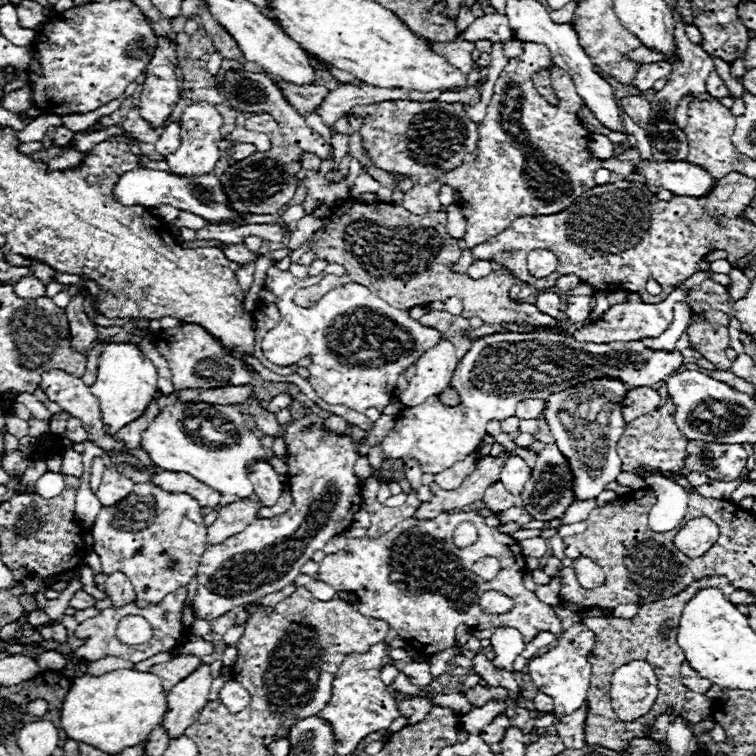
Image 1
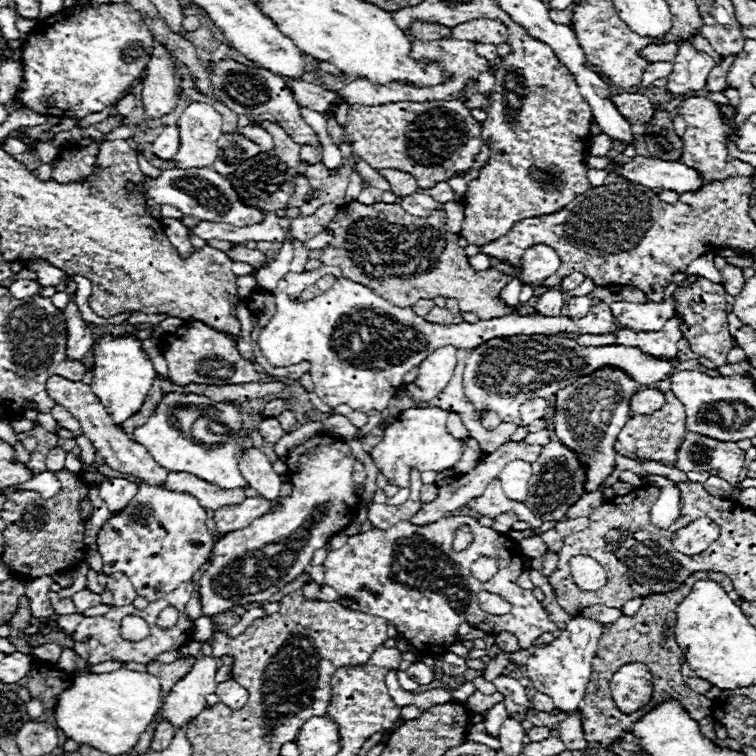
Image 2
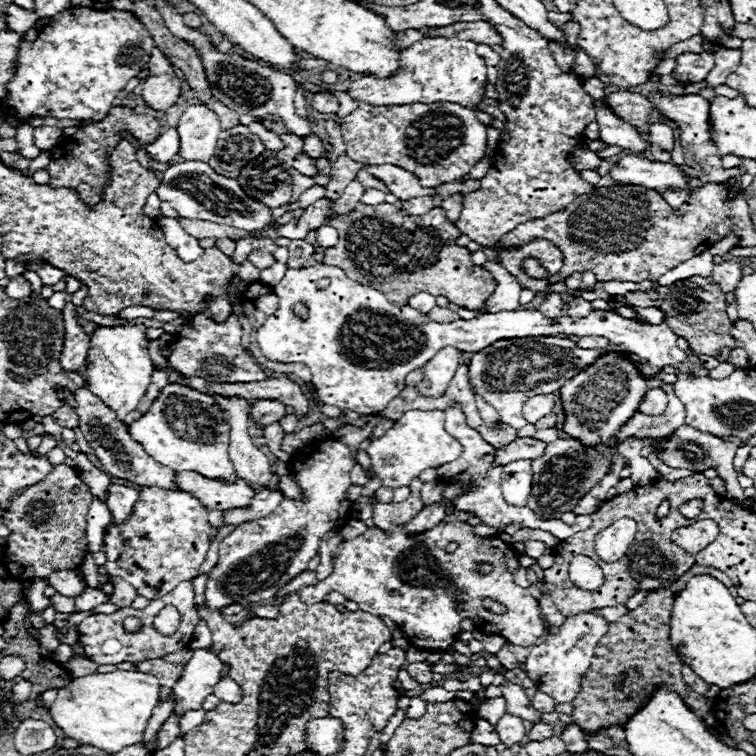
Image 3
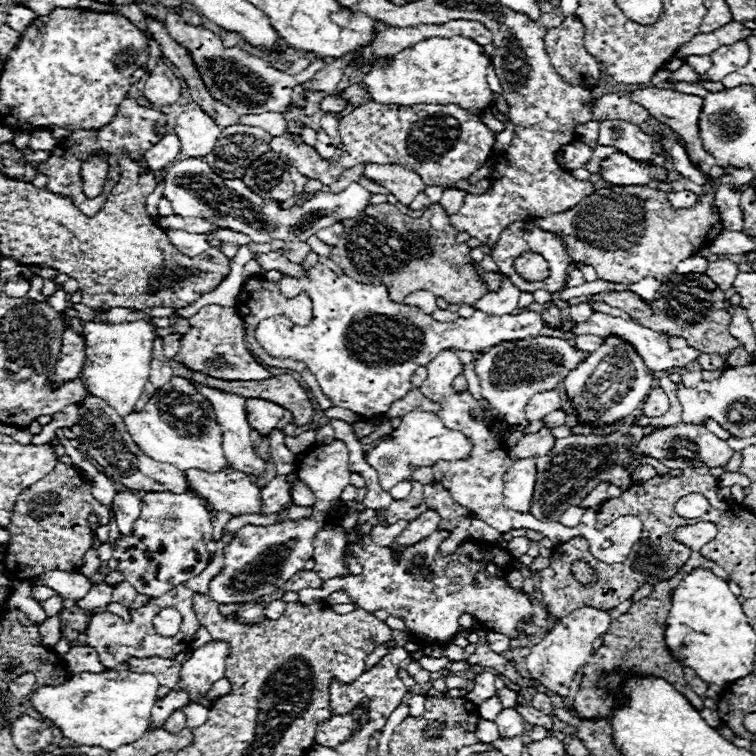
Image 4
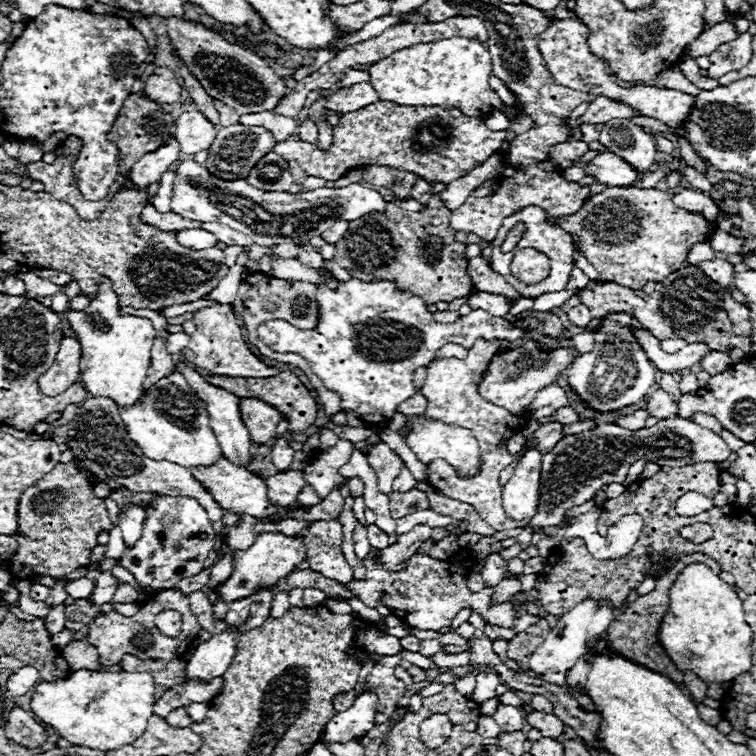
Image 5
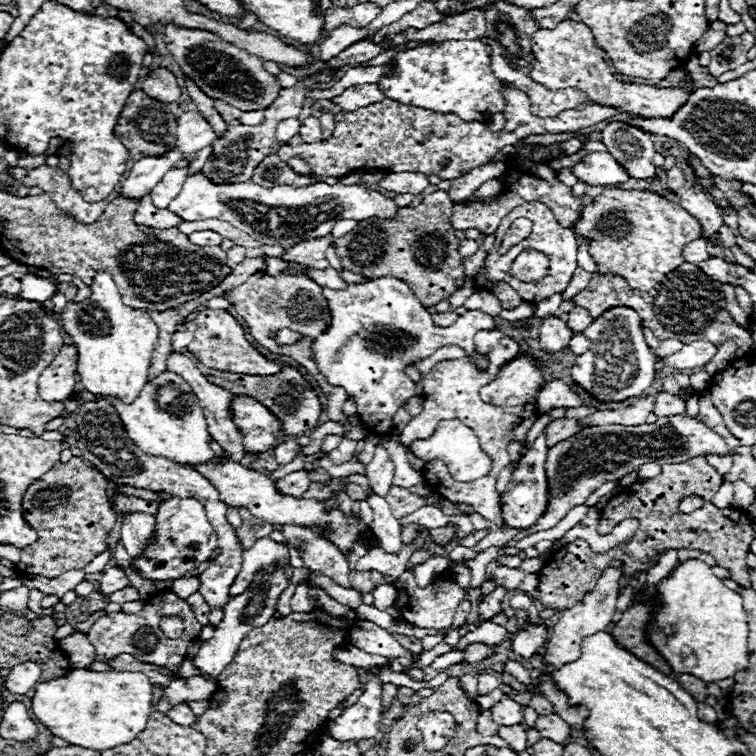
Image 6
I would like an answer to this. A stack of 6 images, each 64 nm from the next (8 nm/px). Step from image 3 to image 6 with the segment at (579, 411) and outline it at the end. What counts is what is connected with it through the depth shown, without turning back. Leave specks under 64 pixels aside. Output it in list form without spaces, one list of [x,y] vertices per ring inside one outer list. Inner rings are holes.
[[[610,308],[610,312],[596,318],[584,334],[592,340],[592,352],[576,358],[574,366],[570,368],[572,382],[600,402],[624,402],[628,398],[644,396],[654,382],[656,360],[644,340],[640,316],[632,308]]]

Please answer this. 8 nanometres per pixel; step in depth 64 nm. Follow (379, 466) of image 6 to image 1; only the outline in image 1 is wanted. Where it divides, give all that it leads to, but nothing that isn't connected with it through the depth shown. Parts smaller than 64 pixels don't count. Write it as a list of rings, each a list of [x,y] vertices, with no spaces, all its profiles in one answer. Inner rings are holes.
[[[496,332],[474,340],[454,370],[450,386],[458,392],[460,404],[444,406],[438,396],[430,396],[414,408],[400,410],[394,428],[382,440],[384,456],[416,458],[424,472],[438,474],[474,452],[486,434],[486,424],[514,416],[514,408],[522,400],[546,400],[550,394],[596,378],[618,378],[628,388],[654,386],[656,382],[666,382],[682,364],[682,352],[652,350],[640,342],[596,344],[578,342],[572,336],[552,332]]]

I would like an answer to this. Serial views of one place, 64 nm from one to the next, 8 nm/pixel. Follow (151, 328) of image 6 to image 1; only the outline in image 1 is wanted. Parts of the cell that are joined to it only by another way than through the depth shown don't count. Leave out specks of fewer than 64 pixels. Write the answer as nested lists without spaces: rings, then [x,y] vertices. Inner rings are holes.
[[[108,344],[98,358],[98,376],[90,390],[100,402],[102,422],[108,426],[108,434],[116,434],[132,420],[138,420],[148,404],[160,396],[158,390],[158,370],[134,344]]]

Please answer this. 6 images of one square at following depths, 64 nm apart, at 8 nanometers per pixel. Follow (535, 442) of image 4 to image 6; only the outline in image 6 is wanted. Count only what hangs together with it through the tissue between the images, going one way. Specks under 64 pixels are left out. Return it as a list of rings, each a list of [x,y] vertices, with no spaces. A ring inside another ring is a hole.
[[[566,418],[552,420],[552,422],[546,426],[546,430],[544,430],[544,434],[546,434],[546,446],[552,448],[558,440],[564,440],[566,436],[576,434],[578,430],[580,430],[580,428],[578,428],[576,420],[566,420]]]

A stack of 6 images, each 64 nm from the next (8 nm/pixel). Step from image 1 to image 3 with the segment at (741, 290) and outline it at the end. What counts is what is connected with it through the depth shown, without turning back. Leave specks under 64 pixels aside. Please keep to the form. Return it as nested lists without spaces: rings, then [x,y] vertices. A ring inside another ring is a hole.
[[[722,262],[714,266],[712,278],[716,284],[720,284],[722,292],[734,292],[738,286],[738,280],[742,278],[742,272],[738,262]]]

